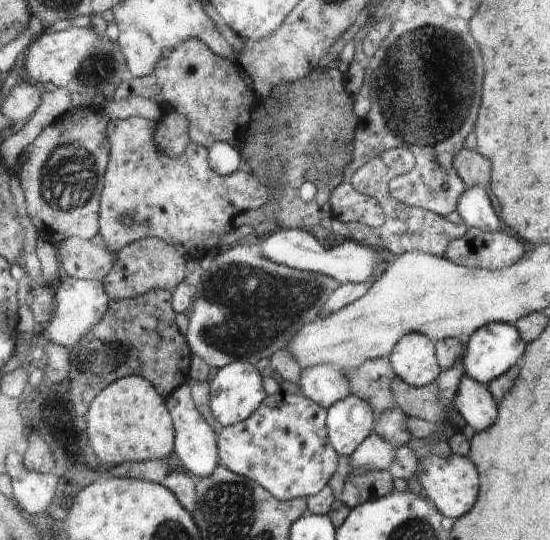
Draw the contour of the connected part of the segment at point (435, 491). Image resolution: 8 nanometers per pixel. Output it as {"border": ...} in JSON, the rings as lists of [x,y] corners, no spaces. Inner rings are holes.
{"border":[[[430,452],[427,457],[421,460],[415,478],[444,517],[458,518],[458,516],[466,514],[476,502],[478,472],[476,472],[476,466],[469,457],[460,457],[453,453],[434,455]]]}

